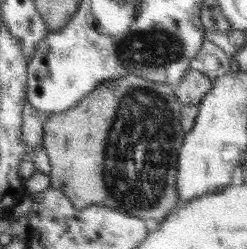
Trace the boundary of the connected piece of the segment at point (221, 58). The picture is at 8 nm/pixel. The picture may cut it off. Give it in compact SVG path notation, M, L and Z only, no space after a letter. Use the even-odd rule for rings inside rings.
M205 39L200 51L190 62L190 68L205 73L212 81L230 71L231 56L216 46L213 42Z

